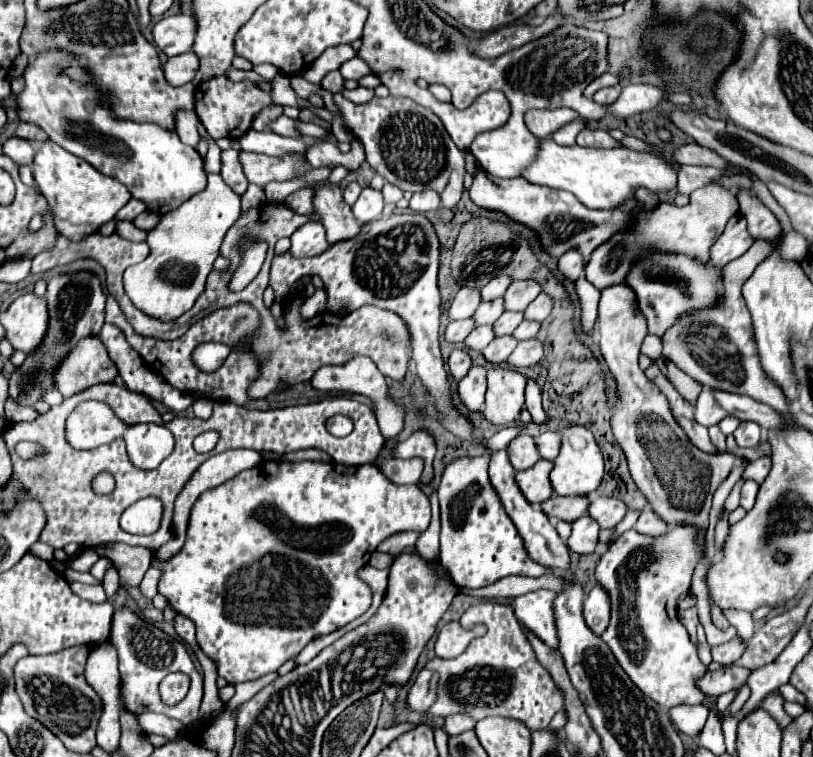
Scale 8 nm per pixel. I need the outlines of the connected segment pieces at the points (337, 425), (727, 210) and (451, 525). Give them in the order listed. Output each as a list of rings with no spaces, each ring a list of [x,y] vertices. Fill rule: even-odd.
[[[334,415],[334,417],[328,419],[326,427],[328,427],[328,431],[330,431],[332,435],[336,435],[336,437],[346,437],[346,435],[352,433],[352,419],[346,417],[346,415]]]
[[[718,183],[696,189],[690,195],[690,203],[684,207],[678,207],[674,203],[660,203],[650,215],[640,213],[628,233],[614,235],[610,241],[600,245],[598,251],[592,253],[586,265],[586,279],[600,291],[622,283],[632,261],[636,261],[636,253],[646,253],[646,249],[662,253],[684,253],[700,259],[702,263],[710,263],[710,247],[724,231],[728,219],[732,217],[732,211],[738,211],[738,201],[732,191],[724,189]]]
[[[490,451],[480,457],[452,461],[442,473],[437,489],[440,505],[440,563],[460,589],[480,589],[508,575],[540,577],[546,569],[534,563],[518,535],[514,523],[502,511],[502,503],[488,479]]]

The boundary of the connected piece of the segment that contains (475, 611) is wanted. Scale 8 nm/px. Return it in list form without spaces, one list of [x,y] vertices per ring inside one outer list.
[[[482,601],[470,609],[460,619],[464,629],[482,621],[488,631],[486,635],[472,639],[468,649],[456,659],[432,659],[428,669],[440,673],[438,699],[434,707],[428,709],[430,715],[448,717],[454,713],[466,713],[476,721],[498,715],[522,721],[530,731],[544,729],[550,725],[556,711],[562,709],[562,691],[554,687],[550,671],[544,671],[538,663],[530,641],[526,639],[518,621],[512,621],[512,607],[498,605],[492,601]]]

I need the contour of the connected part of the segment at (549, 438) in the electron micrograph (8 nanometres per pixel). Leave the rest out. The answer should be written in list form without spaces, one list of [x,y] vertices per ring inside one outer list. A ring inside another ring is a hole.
[[[546,431],[546,433],[540,433],[536,439],[536,447],[538,447],[538,453],[542,459],[548,459],[548,461],[554,461],[558,451],[560,451],[560,435],[556,431]]]

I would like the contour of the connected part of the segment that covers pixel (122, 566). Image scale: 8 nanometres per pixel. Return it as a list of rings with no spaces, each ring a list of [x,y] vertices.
[[[108,543],[94,547],[100,557],[110,557],[118,565],[120,581],[124,585],[138,585],[150,567],[152,551],[146,547],[132,547],[126,543]]]

